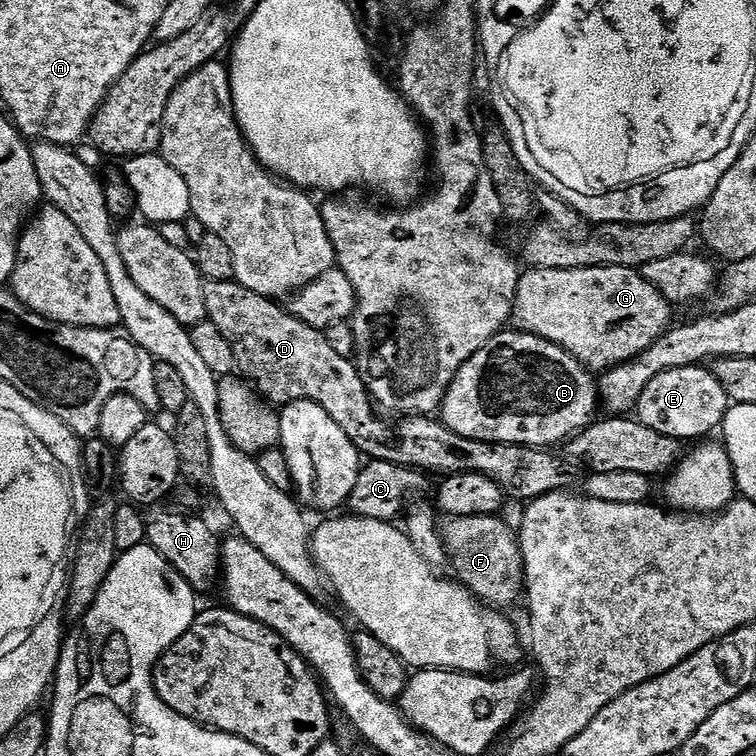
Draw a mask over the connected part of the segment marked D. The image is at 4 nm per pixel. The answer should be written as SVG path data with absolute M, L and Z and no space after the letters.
M235 279L207 281L204 297L208 311L206 319L222 330L222 338L226 338L234 350L236 372L272 406L299 400L322 406L322 410L346 430L346 438L354 442L361 457L385 460L425 474L437 472L440 478L484 474L486 478L492 478L512 502L531 502L581 483L581 465L571 458L555 456L555 451L546 448L462 438L462 434L454 434L454 430L432 416L407 417L403 421L404 440L396 440L390 425L372 417L373 409L355 363L337 354L330 342L326 342L321 329L306 326L306 322L294 318L287 307L280 305L279 308L275 299L246 290L246 286L237 284Z

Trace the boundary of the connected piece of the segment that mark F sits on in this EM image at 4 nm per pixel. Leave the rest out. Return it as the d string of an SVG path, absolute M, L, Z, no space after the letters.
M499 515L474 518L454 516L445 519L442 535L450 568L456 571L455 579L477 600L497 610L508 610L519 596L521 599L525 591L524 559L520 553L517 535Z

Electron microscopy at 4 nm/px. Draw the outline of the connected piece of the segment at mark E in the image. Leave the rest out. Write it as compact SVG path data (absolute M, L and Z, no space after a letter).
M707 367L675 368L658 374L658 378L642 390L634 416L641 424L650 426L650 430L658 430L658 434L666 434L681 442L700 442L723 425L729 407L730 401L726 390L722 390L722 382L718 382Z

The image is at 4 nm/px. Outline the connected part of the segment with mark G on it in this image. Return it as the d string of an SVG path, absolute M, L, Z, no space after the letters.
M528 268L518 282L510 320L519 331L541 336L562 346L562 350L569 352L589 372L603 374L650 350L650 346L654 346L654 342L658 342L658 338L662 338L662 334L673 327L672 312L674 308L668 299L644 277L643 271L634 268Z

